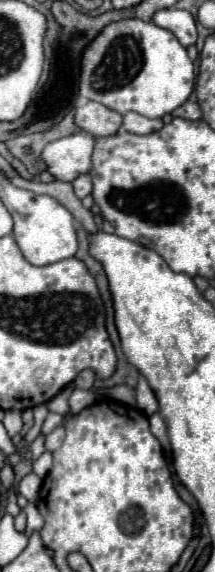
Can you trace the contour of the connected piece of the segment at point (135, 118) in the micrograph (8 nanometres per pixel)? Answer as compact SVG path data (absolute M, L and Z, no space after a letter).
M128 112L124 114L124 130L132 132L132 134L150 134L150 132L156 132L164 126L162 120L150 120L138 112Z

